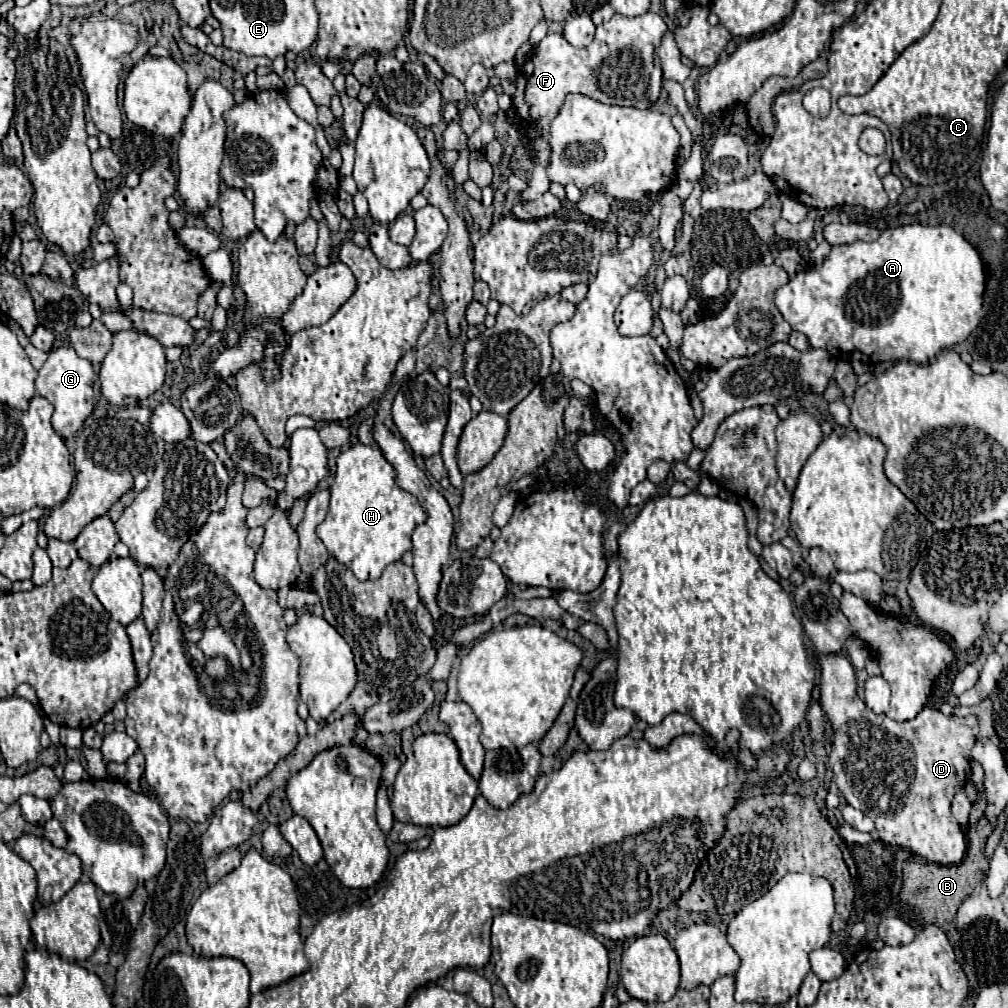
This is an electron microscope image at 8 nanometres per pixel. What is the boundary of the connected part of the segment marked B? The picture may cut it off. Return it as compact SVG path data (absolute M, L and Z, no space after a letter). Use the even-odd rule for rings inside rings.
M986 817L979 819L975 827L967 831L967 855L959 865L935 865L935 863L915 863L907 861L903 869L903 889L899 893L901 901L919 909L923 921L927 925L941 927L947 935L955 933L955 915L959 905L971 895L971 891L985 879L989 869L989 860L983 854L987 838L992 834L993 827ZM985 835L985 837L983 837ZM921 885L927 885L927 891L919 891Z

